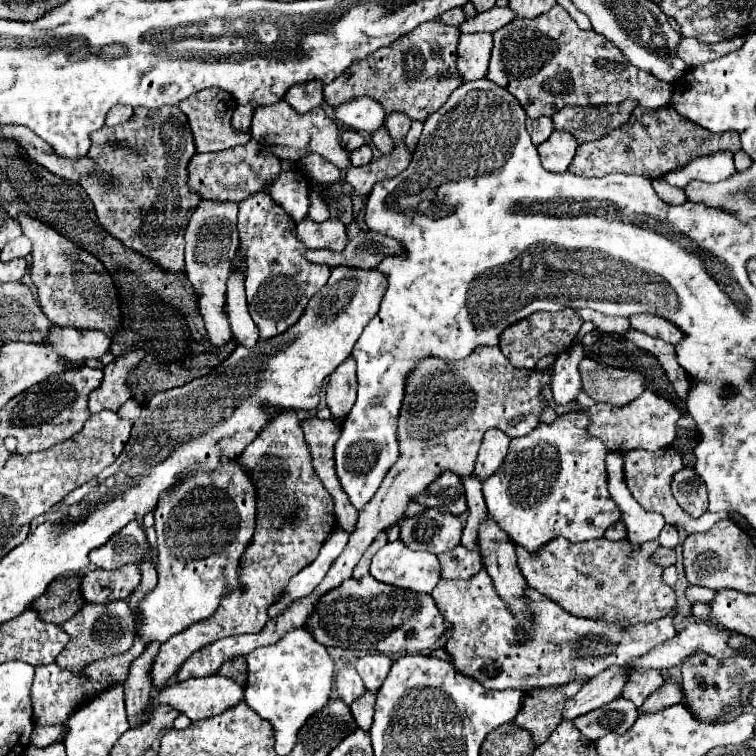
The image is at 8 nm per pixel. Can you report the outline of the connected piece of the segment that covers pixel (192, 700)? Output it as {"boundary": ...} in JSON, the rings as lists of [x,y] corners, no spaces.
{"boundary":[[[213,675],[213,677],[189,679],[189,681],[175,683],[171,687],[159,689],[159,693],[155,697],[155,709],[161,707],[161,705],[179,707],[179,711],[185,713],[191,721],[199,721],[199,719],[207,719],[207,717],[213,717],[213,715],[221,715],[223,711],[241,703],[243,697],[245,697],[245,685],[243,683],[237,683],[235,679],[225,677],[225,675]]]}

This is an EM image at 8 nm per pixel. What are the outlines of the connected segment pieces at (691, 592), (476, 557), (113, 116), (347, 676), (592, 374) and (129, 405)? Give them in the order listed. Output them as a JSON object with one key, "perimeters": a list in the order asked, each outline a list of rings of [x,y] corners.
{"perimeters":[[[[691,585],[691,587],[687,589],[687,599],[689,599],[691,603],[695,603],[695,601],[707,601],[707,603],[709,603],[709,599],[711,599],[711,601],[715,599],[713,595],[717,595],[717,591],[705,589],[705,587],[695,587],[695,585]]],[[[457,545],[455,549],[441,553],[439,561],[443,579],[469,579],[483,567],[481,555],[463,545]]],[[[117,105],[117,107],[113,107],[113,111],[109,111],[105,125],[107,125],[107,127],[115,127],[115,125],[119,125],[119,123],[129,121],[129,119],[131,119],[131,115],[133,115],[133,107]]],[[[345,665],[335,673],[335,689],[347,705],[351,705],[359,695],[365,693],[365,685],[361,683],[361,677],[351,665]]],[[[591,359],[579,363],[579,373],[583,381],[583,391],[593,401],[627,405],[643,393],[643,375],[639,371],[605,367]]],[[[129,399],[129,401],[123,405],[123,409],[119,409],[119,415],[121,415],[123,419],[135,419],[139,413],[141,413],[141,405],[135,403],[133,399]]]]}

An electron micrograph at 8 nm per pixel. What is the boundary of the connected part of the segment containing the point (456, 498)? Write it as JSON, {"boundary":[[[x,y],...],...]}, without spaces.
{"boundary":[[[443,471],[423,493],[415,497],[415,501],[425,507],[439,507],[451,515],[467,511],[463,483],[453,471]]]}

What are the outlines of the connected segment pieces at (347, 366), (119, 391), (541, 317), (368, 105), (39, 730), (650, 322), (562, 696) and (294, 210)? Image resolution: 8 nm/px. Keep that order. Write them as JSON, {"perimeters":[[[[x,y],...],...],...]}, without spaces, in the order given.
{"perimeters":[[[[347,357],[337,371],[329,375],[327,385],[327,407],[331,409],[333,417],[345,417],[353,403],[357,393],[357,377],[355,377],[355,359]]],[[[127,349],[127,353],[123,353],[121,357],[115,359],[115,363],[109,363],[103,369],[105,377],[103,377],[101,385],[97,387],[97,391],[93,391],[89,395],[91,415],[99,413],[103,409],[117,411],[131,397],[131,389],[127,387],[125,377],[127,377],[129,367],[133,367],[133,363],[139,363],[139,359],[141,359],[141,351]]],[[[563,309],[563,311],[555,311],[555,313],[547,313],[547,311],[537,311],[513,325],[509,325],[501,337],[499,337],[499,347],[501,353],[515,365],[515,367],[529,367],[533,369],[537,365],[537,361],[545,355],[559,355],[571,349],[573,339],[577,337],[579,329],[581,329],[583,319],[577,315],[577,309]]],[[[359,97],[351,103],[345,103],[334,109],[335,117],[345,125],[353,127],[355,131],[373,133],[383,123],[381,105],[369,97]]],[[[35,727],[31,743],[35,747],[49,747],[53,743],[63,743],[67,737],[67,727]]],[[[637,313],[637,315],[629,315],[629,321],[631,321],[631,327],[641,331],[641,333],[647,333],[651,337],[659,337],[659,339],[665,339],[667,343],[675,345],[681,341],[681,333],[677,327],[673,327],[667,319],[663,317],[657,317],[657,315],[649,315],[649,313]]],[[[575,679],[573,683],[561,685],[557,689],[531,691],[529,695],[525,695],[523,707],[517,713],[515,723],[531,731],[537,745],[545,743],[553,729],[563,721],[563,707],[567,699],[571,699],[587,681],[589,679]]],[[[285,171],[277,177],[275,183],[271,183],[265,193],[273,197],[275,203],[279,203],[291,217],[293,221],[301,221],[307,217],[309,211],[309,181],[295,171]]]]}

